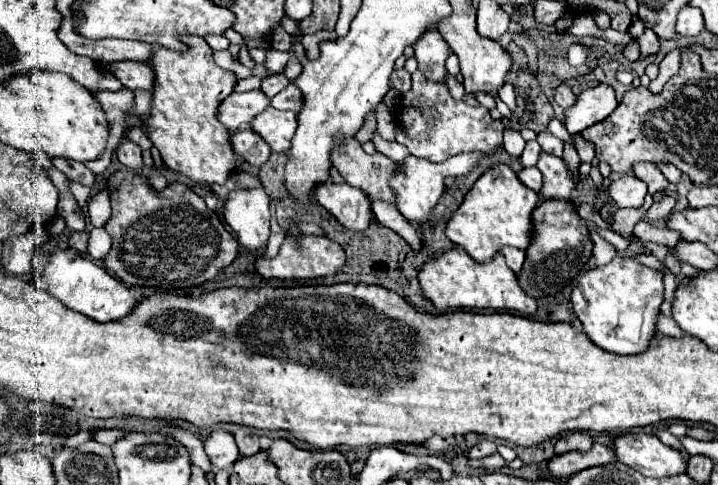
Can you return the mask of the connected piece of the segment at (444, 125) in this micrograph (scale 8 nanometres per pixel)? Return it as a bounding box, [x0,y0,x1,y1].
[395,71,503,163]

